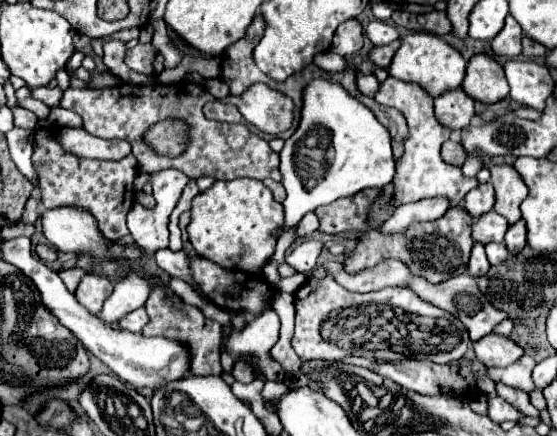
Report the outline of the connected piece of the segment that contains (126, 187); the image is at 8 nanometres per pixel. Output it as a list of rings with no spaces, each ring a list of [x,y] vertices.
[[[40,120],[36,124],[36,140],[34,140],[34,168],[40,176],[40,194],[44,208],[60,208],[60,206],[74,206],[90,212],[98,224],[98,230],[104,238],[116,242],[128,234],[126,228],[126,214],[134,206],[134,178],[138,174],[138,162],[134,154],[118,162],[98,162],[78,158],[74,154],[62,154],[58,142],[48,138],[46,130],[50,128],[48,120]]]

